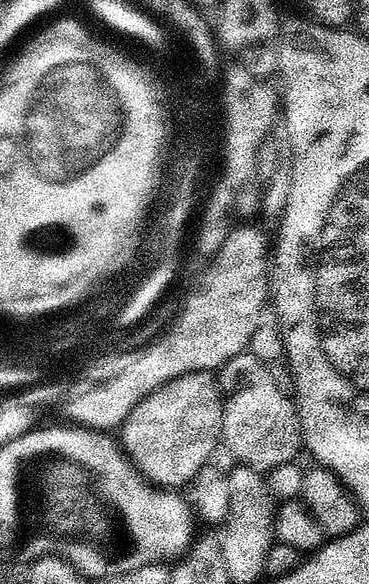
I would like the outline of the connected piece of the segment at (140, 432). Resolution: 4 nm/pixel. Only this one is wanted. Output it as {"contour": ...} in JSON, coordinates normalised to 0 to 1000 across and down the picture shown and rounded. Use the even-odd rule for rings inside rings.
{"contour":[[[531,637],[523,644],[499,644],[485,647],[474,654],[463,654],[450,664],[434,664],[420,675],[409,675],[388,690],[350,711],[347,719],[339,721],[333,731],[322,740],[322,759],[341,781],[360,789],[360,796],[371,801],[374,808],[382,810],[385,817],[404,829],[442,836],[450,839],[491,839],[491,834],[520,830],[523,824],[531,822],[537,810],[545,808],[547,801],[558,800],[569,793],[566,788],[577,781],[577,772],[585,771],[588,760],[602,759],[604,748],[599,743],[599,724],[604,723],[604,671],[588,666],[588,658],[577,652],[580,646],[561,637]]]}

